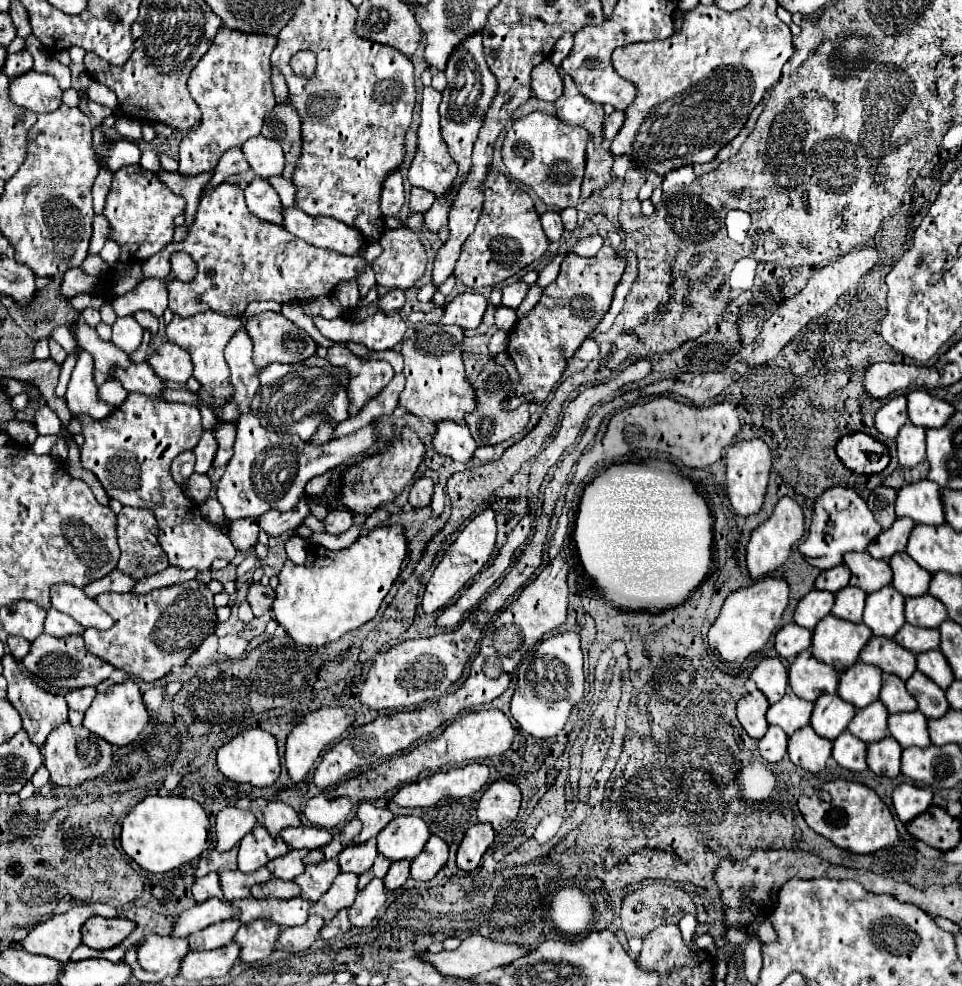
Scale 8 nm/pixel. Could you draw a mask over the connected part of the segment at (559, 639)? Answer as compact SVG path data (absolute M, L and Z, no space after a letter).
M561 633L541 641L535 651L523 659L517 671L517 687L511 699L511 715L523 731L539 739L549 739L565 727L573 707L583 699L583 693L585 677L579 633Z

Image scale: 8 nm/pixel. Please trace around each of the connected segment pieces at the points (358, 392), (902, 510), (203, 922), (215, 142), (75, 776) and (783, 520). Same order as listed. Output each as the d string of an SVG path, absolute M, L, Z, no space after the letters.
M333 343L327 351L327 361L337 367L345 367L349 373L349 417L359 415L359 411L375 399L383 387L393 379L393 367L387 361L365 361L353 355L345 343Z
M929 479L901 487L897 491L895 513L897 517L909 517L915 523L943 525L945 511L943 511L941 489L937 487L937 483Z
M207 899L201 905L195 905L181 913L181 917L175 921L173 937L187 937L195 931L201 931L213 923L227 921L237 917L237 909L225 901L225 899Z
M221 25L217 39L213 39L209 51L199 59L189 75L187 87L203 117L199 125L181 139L179 173L183 177L213 171L227 149L241 147L247 139L261 133L267 111L273 111L275 107L269 63L275 45L277 39L271 35L249 35Z
M69 723L51 731L41 749L41 755L45 767L51 773L51 783L59 787L77 787L87 779L95 779L97 775L103 775L113 763L111 745L105 739L93 735L85 727L71 727Z
M783 497L777 503L773 515L751 533L751 541L747 545L747 569L749 569L751 577L761 579L767 573L783 567L789 553L791 553L791 545L795 541L799 541L803 537L803 533L805 533L805 513L803 513L803 509L799 507L799 503L795 499Z

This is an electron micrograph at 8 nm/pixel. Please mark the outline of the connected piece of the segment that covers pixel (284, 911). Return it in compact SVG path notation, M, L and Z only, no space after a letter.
M247 897L247 899L233 901L233 905L241 909L241 915L237 917L241 923L251 923L255 919L267 919L267 921L275 921L287 927L303 925L305 919L309 917L309 909L313 907L313 903L301 897L295 897L295 899Z

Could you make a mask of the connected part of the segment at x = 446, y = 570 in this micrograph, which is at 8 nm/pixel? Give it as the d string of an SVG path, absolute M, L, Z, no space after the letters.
M485 509L483 513L479 513L469 521L469 525L457 535L455 543L445 551L441 563L437 565L433 577L427 583L423 595L425 613L437 613L439 609L443 609L467 583L475 579L475 575L483 569L483 565L489 561L495 549L495 535L497 535L497 523L495 523L495 513L491 509Z

